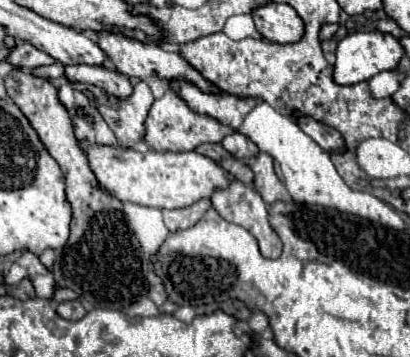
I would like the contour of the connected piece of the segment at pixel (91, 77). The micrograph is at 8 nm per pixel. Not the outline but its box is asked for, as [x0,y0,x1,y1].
[65,67,133,99]

